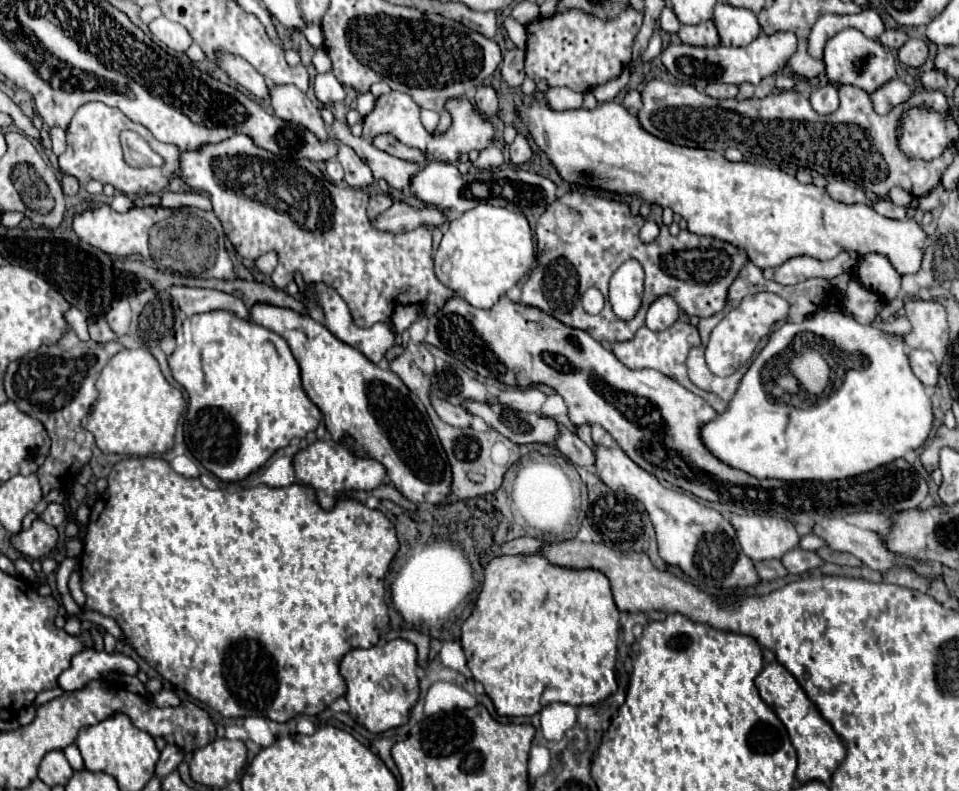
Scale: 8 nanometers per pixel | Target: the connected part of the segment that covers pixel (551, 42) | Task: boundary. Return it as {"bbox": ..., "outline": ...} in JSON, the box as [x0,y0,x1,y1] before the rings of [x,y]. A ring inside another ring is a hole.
{"bbox":[526,8,642,92],"outline":[[[634,8],[620,14],[616,20],[598,20],[588,16],[582,10],[568,10],[552,18],[538,18],[526,26],[528,44],[526,44],[526,74],[534,82],[546,80],[548,86],[566,86],[574,92],[588,92],[600,84],[606,84],[622,74],[622,70],[632,60],[632,42],[642,26],[642,14]]]}

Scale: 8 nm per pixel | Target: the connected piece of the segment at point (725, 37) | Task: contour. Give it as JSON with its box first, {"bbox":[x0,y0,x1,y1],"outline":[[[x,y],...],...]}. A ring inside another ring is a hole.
{"bbox":[714,4,760,46],"outline":[[[716,4],[714,24],[718,28],[722,46],[746,46],[760,34],[756,14],[730,4]]]}

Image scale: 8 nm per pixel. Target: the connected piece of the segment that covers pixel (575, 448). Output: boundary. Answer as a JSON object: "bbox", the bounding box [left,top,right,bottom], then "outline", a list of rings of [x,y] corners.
{"bbox":[554,426,594,468],"outline":[[[560,426],[560,438],[554,442],[554,446],[558,446],[558,450],[576,466],[584,466],[584,468],[594,466],[594,452],[564,426]]]}

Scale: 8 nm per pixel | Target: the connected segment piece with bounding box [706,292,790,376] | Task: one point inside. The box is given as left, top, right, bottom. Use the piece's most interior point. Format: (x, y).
(732, 342)

